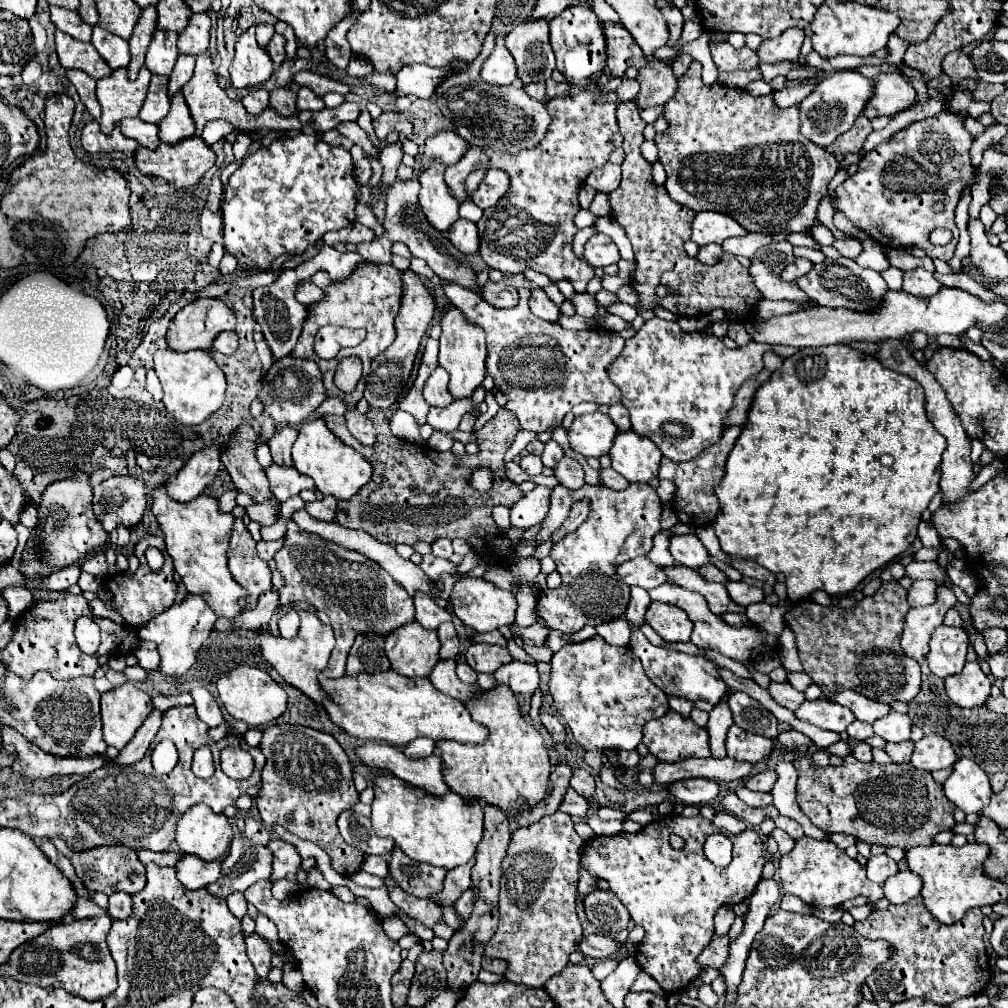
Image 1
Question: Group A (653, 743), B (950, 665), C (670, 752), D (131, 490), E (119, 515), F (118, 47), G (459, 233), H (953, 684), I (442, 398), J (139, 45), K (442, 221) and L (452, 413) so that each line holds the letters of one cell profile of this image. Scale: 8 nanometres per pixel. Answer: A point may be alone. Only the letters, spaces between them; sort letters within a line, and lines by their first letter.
A C
B
D E
F
G
H
I
J
K
L

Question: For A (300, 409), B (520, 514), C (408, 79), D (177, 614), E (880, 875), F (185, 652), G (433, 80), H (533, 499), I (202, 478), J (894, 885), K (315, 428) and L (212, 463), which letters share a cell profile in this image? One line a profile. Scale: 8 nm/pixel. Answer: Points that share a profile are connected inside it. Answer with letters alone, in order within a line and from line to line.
A
B H
C G
D F
E
I L
J
K

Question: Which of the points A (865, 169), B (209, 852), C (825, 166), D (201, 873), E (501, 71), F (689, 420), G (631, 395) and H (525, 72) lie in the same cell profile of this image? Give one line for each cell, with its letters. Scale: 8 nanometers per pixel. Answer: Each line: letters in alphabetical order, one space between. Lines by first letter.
A
B
C
D
E
F G
H

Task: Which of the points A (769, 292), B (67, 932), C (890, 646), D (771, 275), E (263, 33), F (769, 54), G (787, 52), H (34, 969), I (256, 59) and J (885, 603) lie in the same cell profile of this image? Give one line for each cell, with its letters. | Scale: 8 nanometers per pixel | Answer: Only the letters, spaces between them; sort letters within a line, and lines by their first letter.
A D
B H
C J
E
F G
I

